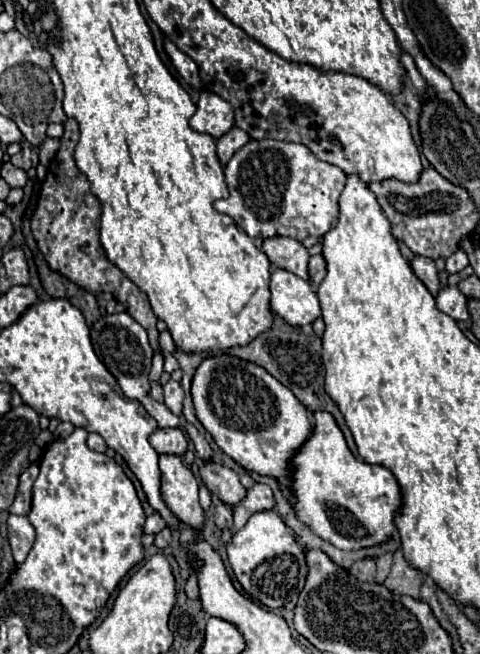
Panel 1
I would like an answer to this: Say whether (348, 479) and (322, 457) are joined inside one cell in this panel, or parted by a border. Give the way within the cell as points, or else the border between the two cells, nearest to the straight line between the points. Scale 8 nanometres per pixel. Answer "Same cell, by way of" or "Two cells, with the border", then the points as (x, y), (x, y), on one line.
Same cell, by way of (333, 468)

